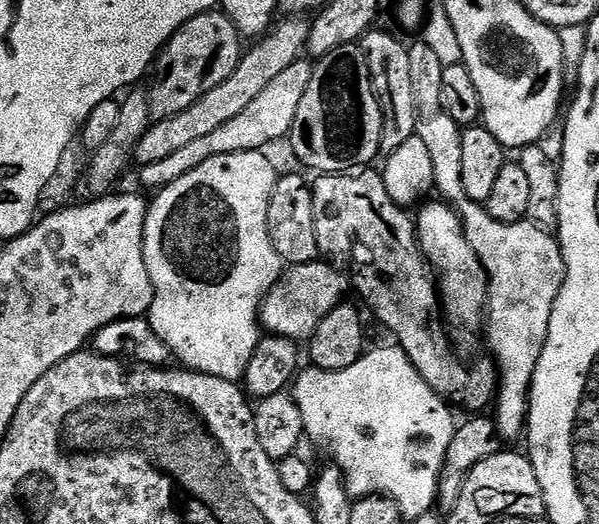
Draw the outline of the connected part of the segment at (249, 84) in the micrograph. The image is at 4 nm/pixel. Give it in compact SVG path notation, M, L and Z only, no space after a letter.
M287 16L281 21L278 21L260 41L250 45L253 46L250 50L248 47L242 53L235 72L231 72L231 76L227 76L223 84L211 88L211 92L195 100L191 108L183 108L179 116L158 118L150 125L149 131L137 146L135 155L136 161L139 160L142 167L156 164L159 160L174 155L175 152L180 151L194 140L202 139L203 136L217 131L227 121L234 119L239 112L243 111L243 108L253 103L254 99L258 98L259 92L262 92L271 80L277 79L282 71L286 71L291 64L303 58L309 44L310 19L305 16Z

